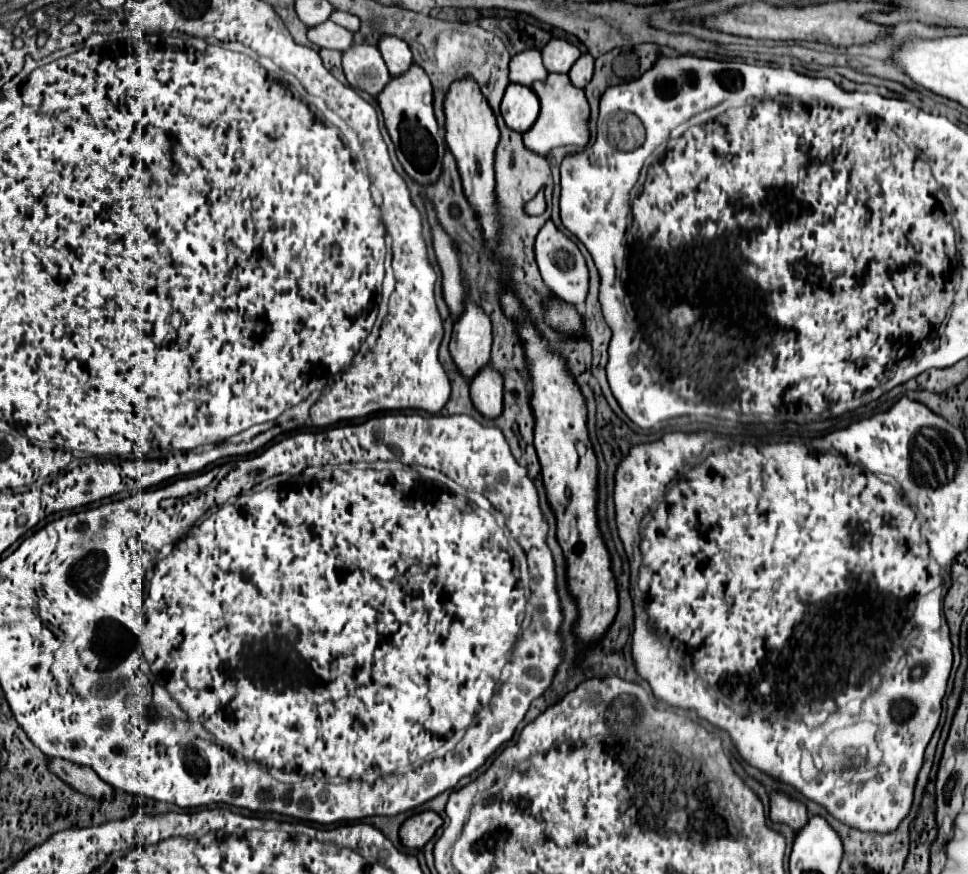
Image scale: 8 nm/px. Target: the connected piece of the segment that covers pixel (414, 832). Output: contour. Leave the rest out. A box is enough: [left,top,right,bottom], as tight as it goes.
[400,811,444,849]

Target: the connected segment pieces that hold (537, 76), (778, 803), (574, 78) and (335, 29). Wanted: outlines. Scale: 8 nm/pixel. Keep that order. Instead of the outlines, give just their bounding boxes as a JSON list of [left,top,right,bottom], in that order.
[[510,49,548,85],[770,793,808,833],[568,53,594,89],[308,21,352,51]]

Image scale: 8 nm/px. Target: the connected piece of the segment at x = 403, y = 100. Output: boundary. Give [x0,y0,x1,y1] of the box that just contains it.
[376,65,444,185]

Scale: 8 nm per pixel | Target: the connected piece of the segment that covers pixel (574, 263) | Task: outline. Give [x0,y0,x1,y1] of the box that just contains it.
[536,221,588,309]

